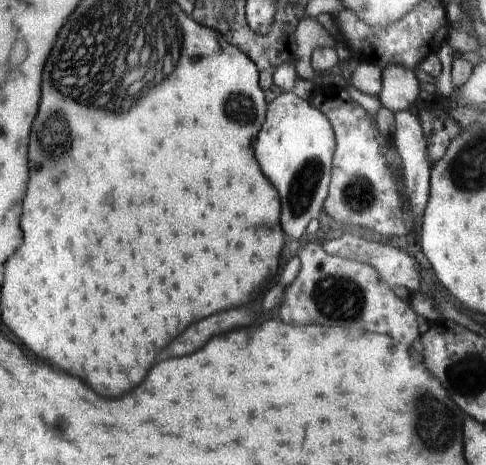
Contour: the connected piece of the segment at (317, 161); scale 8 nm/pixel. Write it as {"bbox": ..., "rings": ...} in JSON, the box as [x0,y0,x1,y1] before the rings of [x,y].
{"bbox":[256,90,335,238],"rings":[[[281,90],[280,95],[267,104],[264,124],[256,137],[256,158],[262,172],[270,178],[282,200],[282,228],[288,236],[300,238],[306,232],[306,224],[320,216],[323,202],[328,194],[331,179],[333,152],[335,151],[335,132],[325,114],[313,107],[294,91]]]}

